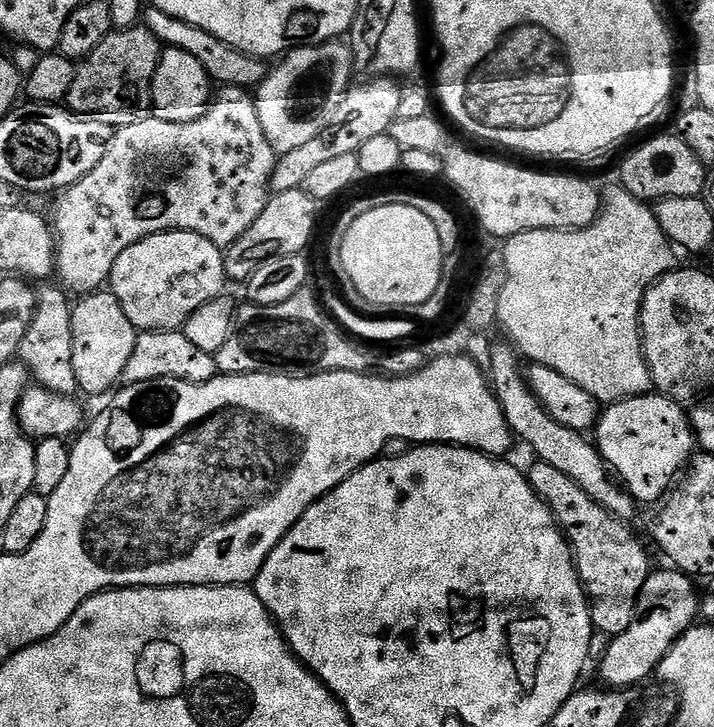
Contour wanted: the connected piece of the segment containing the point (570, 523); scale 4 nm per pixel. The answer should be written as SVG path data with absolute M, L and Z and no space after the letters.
M532 462L526 468L526 475L534 494L538 494L552 511L552 517L572 548L576 573L584 583L584 593L592 610L593 629L597 633L605 632L608 638L622 635L630 622L634 622L636 603L650 575L648 552L643 542L628 529L631 527L625 521L598 506L598 502L594 502L578 482L566 478L566 474L550 466L550 462Z

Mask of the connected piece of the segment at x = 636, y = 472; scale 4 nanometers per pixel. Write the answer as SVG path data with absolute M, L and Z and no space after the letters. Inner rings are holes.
M649 394L607 405L596 421L594 443L600 457L632 499L641 505L663 501L681 473L689 467L697 443L689 413L684 411L666 396Z

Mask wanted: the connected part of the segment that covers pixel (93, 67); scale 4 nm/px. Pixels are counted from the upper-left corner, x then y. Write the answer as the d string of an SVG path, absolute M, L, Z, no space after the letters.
M133 26L109 32L108 37L89 56L79 61L76 77L66 97L67 107L75 112L95 112L97 114L113 114L112 112L124 112L127 108L138 107L143 100L147 101L151 97L152 78L160 61L161 51L162 41L152 35L151 28L147 26Z

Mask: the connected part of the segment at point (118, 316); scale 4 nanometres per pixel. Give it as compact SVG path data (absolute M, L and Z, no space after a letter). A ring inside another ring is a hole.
M101 290L83 297L72 310L74 374L79 391L111 393L123 381L137 335L138 330L130 318L126 318L118 298L111 291Z

